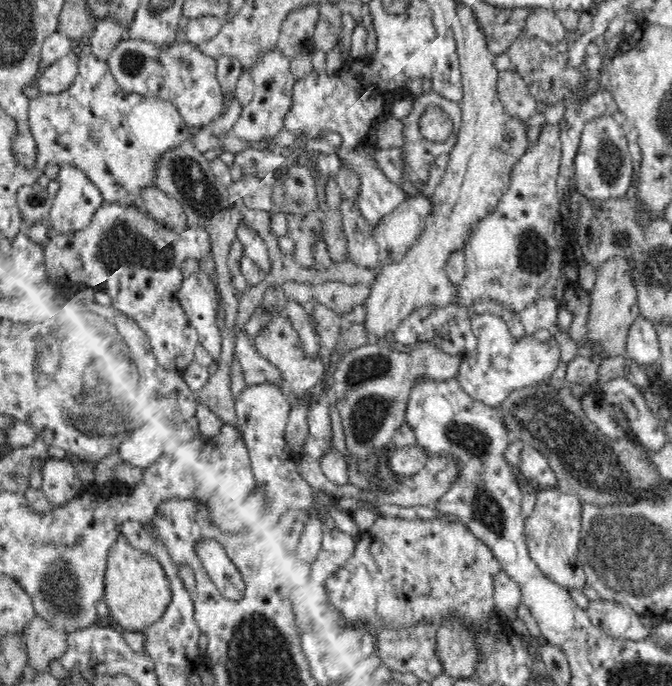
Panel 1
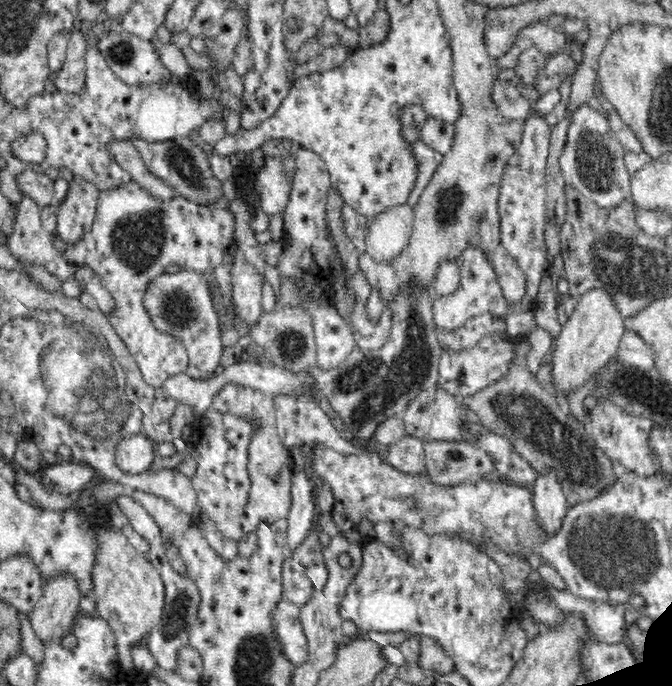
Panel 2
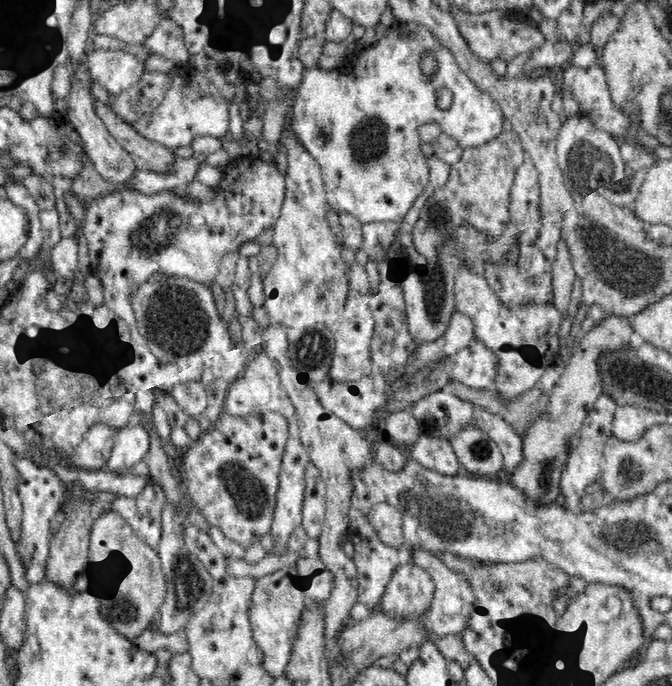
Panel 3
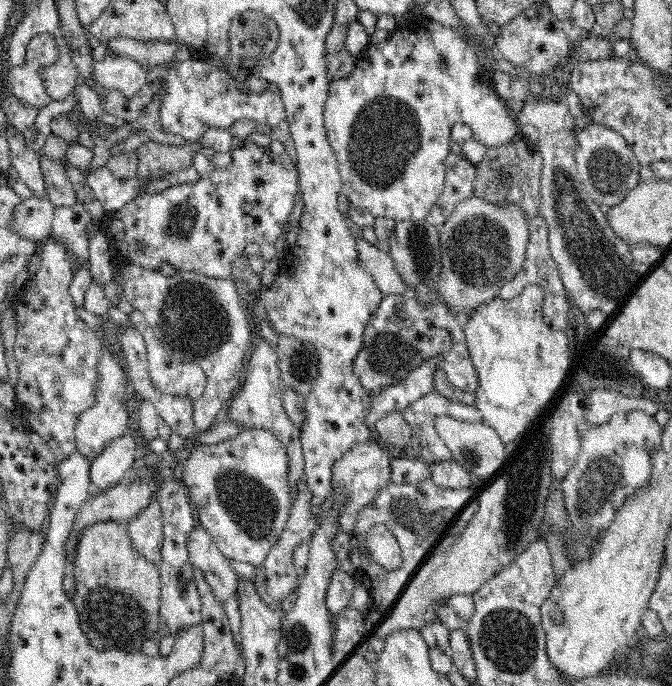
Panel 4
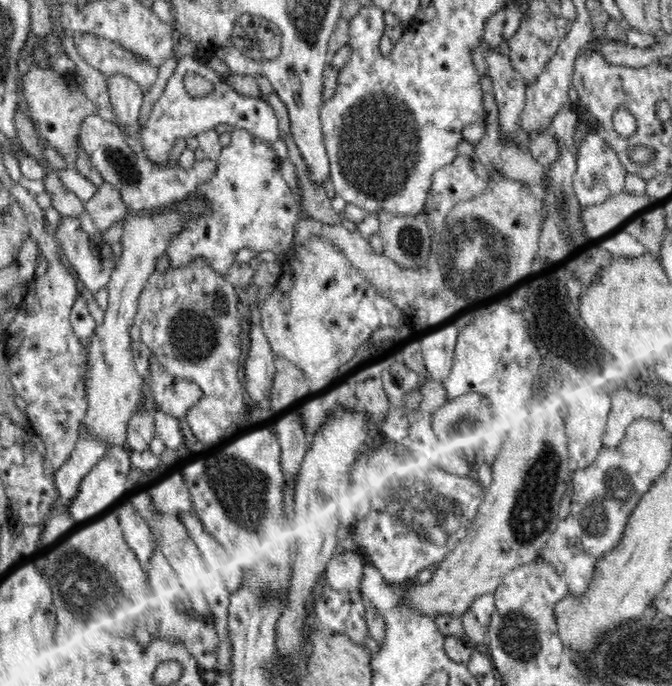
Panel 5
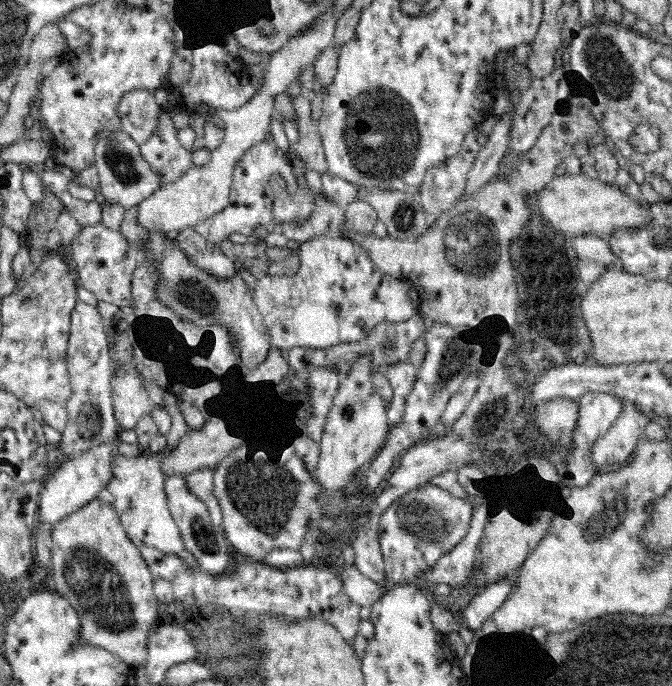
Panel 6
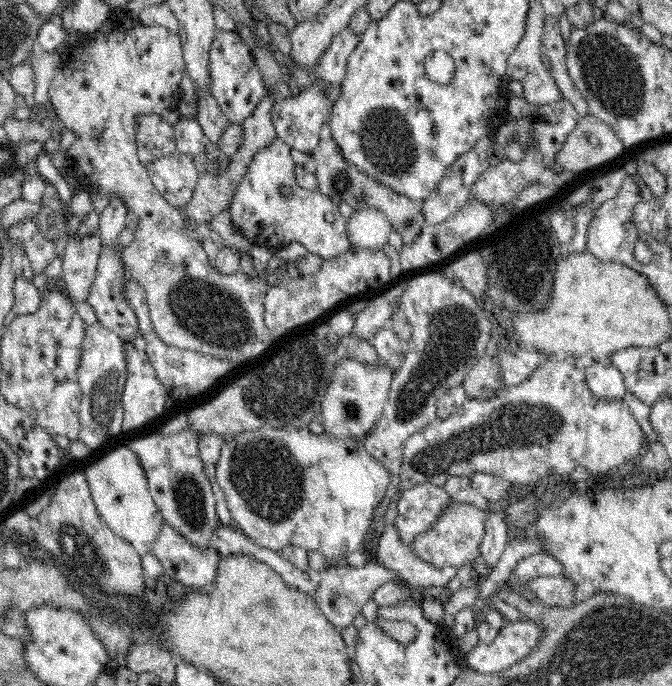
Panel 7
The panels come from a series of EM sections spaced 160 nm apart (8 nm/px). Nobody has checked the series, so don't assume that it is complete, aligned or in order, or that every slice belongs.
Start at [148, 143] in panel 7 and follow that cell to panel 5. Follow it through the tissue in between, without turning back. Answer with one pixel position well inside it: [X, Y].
[125, 95]

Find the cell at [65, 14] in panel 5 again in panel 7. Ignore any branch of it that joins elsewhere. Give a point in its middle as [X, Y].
[126, 70]

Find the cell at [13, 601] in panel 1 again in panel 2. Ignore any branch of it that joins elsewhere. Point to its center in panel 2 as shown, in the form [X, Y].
[17, 585]

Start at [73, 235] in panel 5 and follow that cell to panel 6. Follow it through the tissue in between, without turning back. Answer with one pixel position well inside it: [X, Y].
[105, 263]

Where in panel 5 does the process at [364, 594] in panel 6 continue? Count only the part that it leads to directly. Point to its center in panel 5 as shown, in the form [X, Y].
[343, 574]

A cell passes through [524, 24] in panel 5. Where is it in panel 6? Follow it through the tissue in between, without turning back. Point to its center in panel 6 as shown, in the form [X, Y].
[542, 62]

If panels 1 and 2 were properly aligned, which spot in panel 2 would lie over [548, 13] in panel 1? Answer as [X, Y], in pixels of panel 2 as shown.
[537, 15]

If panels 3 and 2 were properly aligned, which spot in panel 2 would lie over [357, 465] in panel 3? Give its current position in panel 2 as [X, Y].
[338, 463]

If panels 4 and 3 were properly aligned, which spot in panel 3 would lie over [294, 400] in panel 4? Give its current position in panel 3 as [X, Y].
[298, 390]

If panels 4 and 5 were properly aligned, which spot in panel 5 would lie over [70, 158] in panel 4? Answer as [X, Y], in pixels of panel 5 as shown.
[65, 164]

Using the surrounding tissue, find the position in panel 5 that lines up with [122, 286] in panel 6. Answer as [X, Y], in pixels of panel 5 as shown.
[124, 300]

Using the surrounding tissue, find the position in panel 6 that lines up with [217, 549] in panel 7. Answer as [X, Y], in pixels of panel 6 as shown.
[223, 559]

